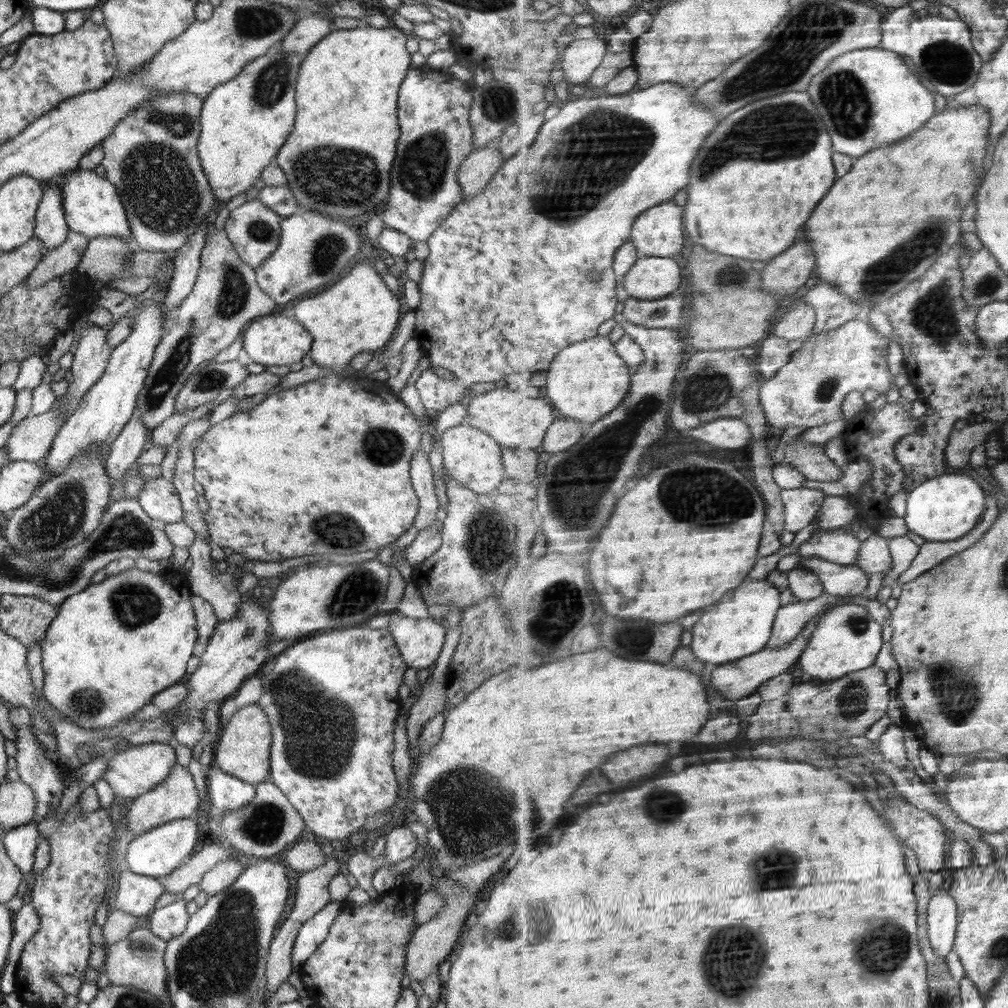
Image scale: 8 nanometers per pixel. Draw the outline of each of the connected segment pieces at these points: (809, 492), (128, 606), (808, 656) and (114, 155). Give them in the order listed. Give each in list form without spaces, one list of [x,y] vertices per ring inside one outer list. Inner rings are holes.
[[[804,486],[796,490],[783,489],[781,495],[785,502],[785,529],[797,533],[814,524],[826,502],[827,492]]]
[[[130,568],[126,572],[118,572],[114,576],[108,575],[105,580],[98,584],[90,584],[83,592],[74,596],[68,596],[59,607],[58,616],[52,620],[44,640],[41,642],[41,663],[43,666],[43,699],[52,708],[61,712],[65,719],[70,719],[74,724],[80,725],[83,729],[96,730],[101,728],[116,727],[130,718],[134,718],[136,712],[143,706],[151,703],[152,698],[181,681],[186,674],[186,664],[192,658],[194,642],[198,637],[195,612],[192,607],[191,594],[188,589],[187,576],[184,574],[168,574],[158,576],[152,572],[144,572],[138,568]]]
[[[848,603],[828,609],[818,626],[800,660],[802,670],[810,674],[814,681],[833,681],[874,666],[886,644],[884,626],[874,620],[868,608],[858,604]]]
[[[154,93],[152,99],[144,101],[140,107],[128,113],[100,145],[104,152],[101,164],[107,172],[105,179],[116,187],[122,207],[126,211],[131,237],[142,250],[165,253],[178,250],[188,242],[199,224],[208,218],[214,206],[215,196],[202,170],[197,146],[204,102],[204,99],[192,93]]]

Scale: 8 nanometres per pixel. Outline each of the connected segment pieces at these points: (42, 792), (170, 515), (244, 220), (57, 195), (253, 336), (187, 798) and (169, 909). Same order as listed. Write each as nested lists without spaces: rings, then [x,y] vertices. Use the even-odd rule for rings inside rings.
[[[20,705],[13,707],[13,709],[16,713],[14,728],[17,732],[16,770],[20,780],[34,791],[37,805],[33,820],[39,823],[49,815],[50,811],[56,810],[60,804],[60,799],[63,797],[63,790],[65,789],[64,771],[60,765],[46,758],[43,744],[32,733],[32,729],[30,729],[30,722],[33,720],[31,711],[26,707],[20,707]]]
[[[164,477],[148,479],[141,488],[137,501],[150,518],[165,523],[183,520],[183,508],[175,486]]]
[[[254,199],[246,201],[236,210],[230,211],[230,216],[225,223],[225,231],[240,260],[257,270],[278,248],[281,237],[280,222],[281,217],[276,212],[264,206],[258,199]]]
[[[54,179],[45,185],[45,193],[39,202],[35,215],[34,234],[43,244],[43,254],[60,246],[69,233],[64,217],[61,199],[61,179]]]
[[[261,316],[252,321],[243,331],[243,350],[258,364],[267,366],[288,366],[302,361],[310,352],[312,335],[293,317]]]
[[[176,763],[171,768],[170,774],[164,779],[164,782],[158,784],[156,788],[152,788],[150,792],[145,792],[134,798],[122,829],[128,829],[134,837],[138,837],[138,835],[150,831],[151,828],[159,824],[187,817],[195,817],[198,804],[200,804],[200,797],[198,797],[198,791],[196,790],[196,784],[192,779],[192,775],[189,773],[188,768]]]
[[[182,896],[176,901],[154,909],[150,916],[150,930],[162,940],[172,940],[175,936],[180,936],[187,927],[190,915],[186,911],[187,902]]]

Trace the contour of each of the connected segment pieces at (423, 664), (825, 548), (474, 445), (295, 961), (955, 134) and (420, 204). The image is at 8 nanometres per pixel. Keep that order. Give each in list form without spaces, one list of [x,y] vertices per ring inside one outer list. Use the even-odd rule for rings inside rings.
[[[395,613],[387,630],[394,638],[403,661],[418,670],[432,668],[447,634],[443,621],[432,617],[417,620]]]
[[[842,527],[810,538],[800,549],[804,557],[819,557],[836,564],[856,565],[863,551],[863,541]]]
[[[462,424],[448,428],[439,437],[446,476],[457,480],[476,494],[485,495],[508,485],[501,446],[487,432]]]
[[[330,901],[300,927],[293,944],[292,971],[300,972],[304,962],[312,956],[318,945],[324,942],[332,923],[342,909],[343,903]]]
[[[982,105],[962,107],[962,109],[947,107],[944,112],[934,115],[934,118],[936,120],[932,120],[932,124],[927,124],[924,130],[916,132],[916,136],[912,136],[912,140],[904,140],[904,144],[876,149],[876,152],[872,151],[866,156],[858,157],[852,172],[849,172],[848,176],[844,176],[840,180],[840,184],[836,184],[836,188],[832,188],[832,192],[823,200],[824,204],[820,204],[820,208],[816,209],[812,220],[806,224],[806,236],[804,237],[809,240],[817,256],[818,266],[815,272],[819,277],[818,281],[827,280],[837,284],[837,288],[841,292],[851,296],[852,300],[858,300],[859,304],[864,304],[867,310],[877,308],[878,305],[885,308],[890,300],[894,300],[900,292],[904,292],[905,288],[927,274],[939,262],[941,256],[950,252],[952,248],[956,248],[956,244],[960,244],[960,238],[964,234],[962,216],[964,216],[966,206],[972,202],[972,198],[978,190],[980,176],[984,174],[984,164],[986,164],[988,146],[990,146],[988,136],[990,136],[990,128],[994,124],[992,123],[992,113]]]
[[[428,66],[409,68],[397,102],[401,134],[390,172],[388,206],[380,218],[384,227],[409,236],[413,242],[424,242],[464,199],[457,174],[459,166],[474,149],[469,120],[474,102],[473,84]]]

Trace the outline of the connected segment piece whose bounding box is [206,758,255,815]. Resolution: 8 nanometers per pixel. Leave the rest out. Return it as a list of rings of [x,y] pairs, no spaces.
[[[214,758],[207,771],[206,798],[212,804],[214,815],[219,813],[223,815],[225,812],[242,808],[251,803],[255,796],[253,785],[220,770],[214,762]]]

